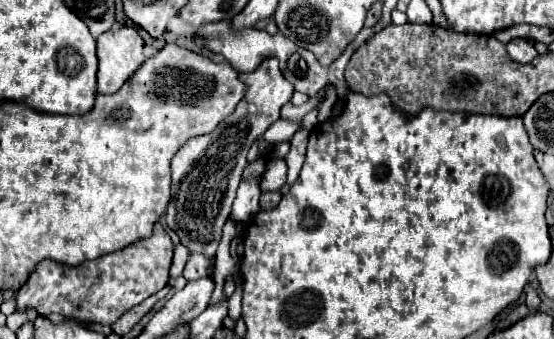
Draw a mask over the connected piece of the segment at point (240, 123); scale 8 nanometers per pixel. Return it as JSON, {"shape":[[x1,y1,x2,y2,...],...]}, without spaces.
{"shape":[[265,59,257,71,241,73,247,93,235,111,225,119,225,127,217,127,211,135,201,135,183,145,171,161,173,185,167,207,167,225,179,235,191,253,215,255,221,241,221,229,231,213,241,173,247,167,247,151,271,123,279,119,281,107,291,101,293,85,279,71,277,59]]}

